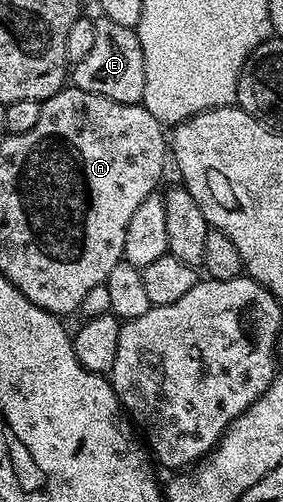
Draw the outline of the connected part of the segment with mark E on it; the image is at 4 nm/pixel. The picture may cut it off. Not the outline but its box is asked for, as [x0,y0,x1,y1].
[71,17,145,104]

